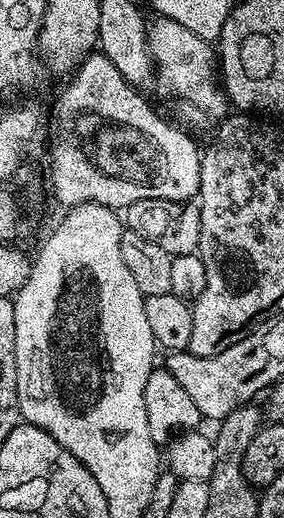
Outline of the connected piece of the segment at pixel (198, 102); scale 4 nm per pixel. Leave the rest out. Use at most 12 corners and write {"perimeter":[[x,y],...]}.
{"perimeter":[[159,17],[154,80],[214,119],[228,112],[212,42]]}

